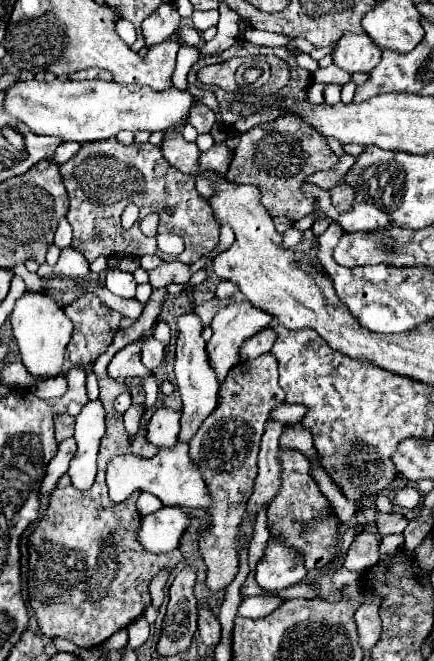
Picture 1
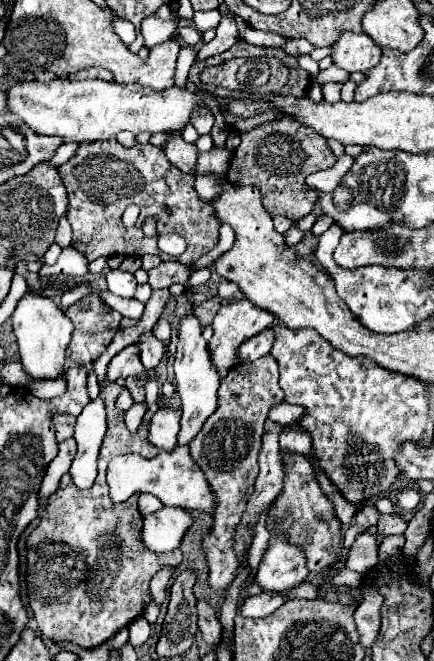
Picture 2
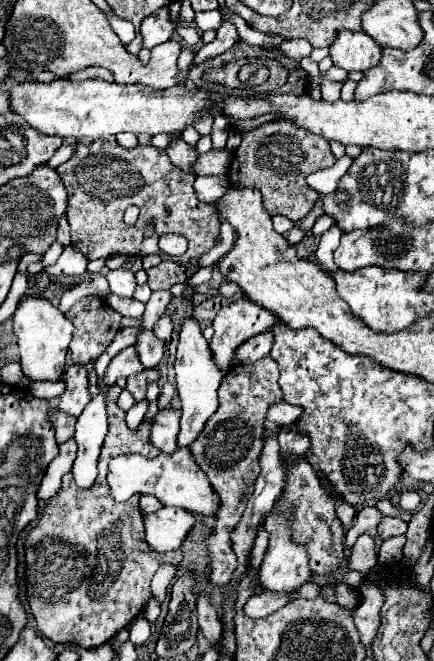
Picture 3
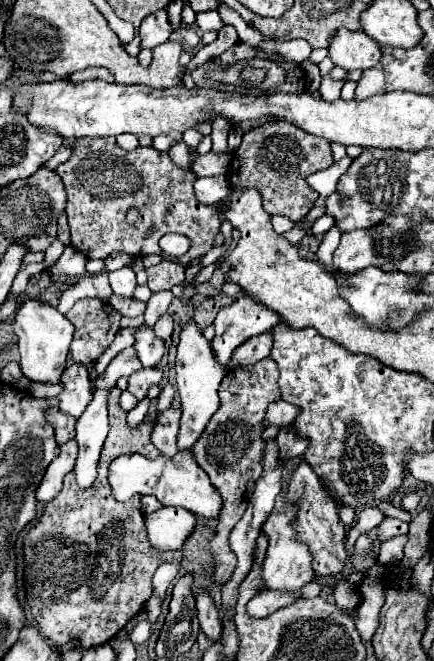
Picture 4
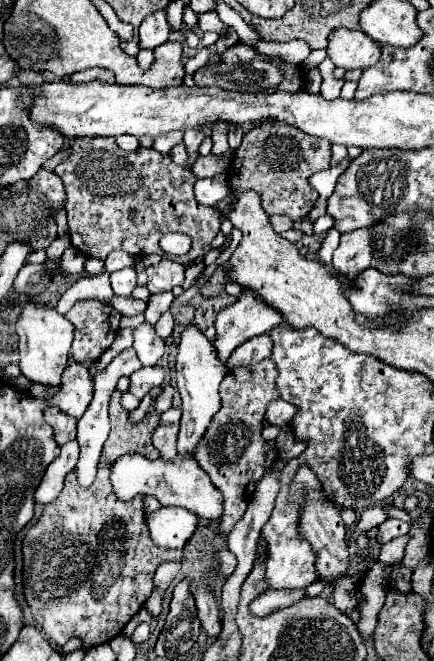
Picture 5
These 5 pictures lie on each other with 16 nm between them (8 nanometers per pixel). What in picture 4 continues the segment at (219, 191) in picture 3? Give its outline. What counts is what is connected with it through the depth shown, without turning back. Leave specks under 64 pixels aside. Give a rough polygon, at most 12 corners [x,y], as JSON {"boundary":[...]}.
{"boundary":[[228,176],[198,178],[196,198],[214,206],[228,194]]}

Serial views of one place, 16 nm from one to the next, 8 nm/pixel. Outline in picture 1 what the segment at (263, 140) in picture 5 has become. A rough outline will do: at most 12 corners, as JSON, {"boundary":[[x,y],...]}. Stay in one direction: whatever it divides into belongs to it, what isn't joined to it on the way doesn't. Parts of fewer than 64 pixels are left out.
{"boundary":[[296,116],[240,134],[226,180],[270,216],[308,216],[300,192],[338,156]]}

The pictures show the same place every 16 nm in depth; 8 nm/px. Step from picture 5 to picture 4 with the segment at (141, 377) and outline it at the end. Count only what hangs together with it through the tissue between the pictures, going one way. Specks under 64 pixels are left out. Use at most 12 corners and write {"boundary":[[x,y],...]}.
{"boundary":[[142,368],[130,376],[130,390],[138,400],[152,382],[162,382],[162,368]]}

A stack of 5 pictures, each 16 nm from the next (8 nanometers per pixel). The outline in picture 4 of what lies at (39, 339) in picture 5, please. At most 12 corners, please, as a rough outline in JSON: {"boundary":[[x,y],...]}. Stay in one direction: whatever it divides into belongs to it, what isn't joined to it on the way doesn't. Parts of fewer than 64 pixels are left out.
{"boundary":[[50,304],[20,306],[22,374],[58,384],[72,322]]}

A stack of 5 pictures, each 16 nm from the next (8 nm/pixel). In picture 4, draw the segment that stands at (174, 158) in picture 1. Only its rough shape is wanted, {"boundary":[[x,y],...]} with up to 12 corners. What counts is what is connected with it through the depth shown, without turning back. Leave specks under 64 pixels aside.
{"boundary":[[184,142],[172,146],[168,156],[180,168],[190,168]]}

